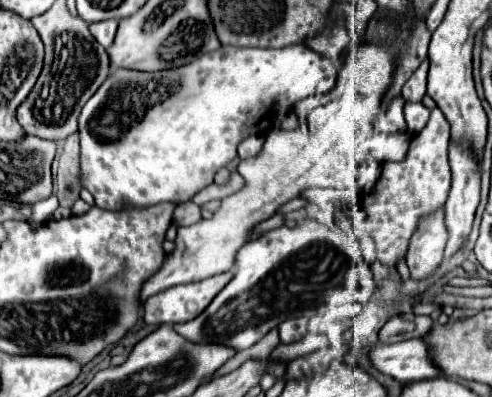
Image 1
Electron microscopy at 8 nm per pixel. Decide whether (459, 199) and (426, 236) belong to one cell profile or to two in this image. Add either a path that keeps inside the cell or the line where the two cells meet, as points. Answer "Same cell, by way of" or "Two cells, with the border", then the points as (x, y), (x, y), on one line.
Two cells, with the border (443, 209), (445, 229), (447, 229), (448, 233), (448, 239), (445, 243), (445, 250), (443, 253), (444, 260)

